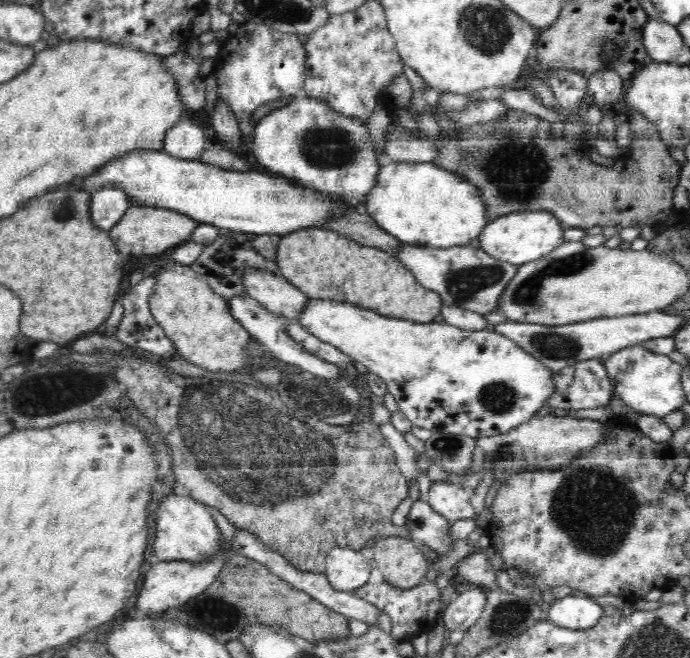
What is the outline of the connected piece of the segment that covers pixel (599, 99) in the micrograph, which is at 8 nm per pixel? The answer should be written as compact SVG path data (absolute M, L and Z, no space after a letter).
M602 70L600 73L588 77L589 89L593 94L594 102L600 107L610 108L619 100L623 100L624 84L627 83L618 74L610 70Z

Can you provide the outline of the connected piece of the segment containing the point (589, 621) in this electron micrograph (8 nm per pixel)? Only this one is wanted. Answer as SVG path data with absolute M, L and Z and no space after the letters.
M568 595L555 599L548 610L546 620L555 626L572 630L592 629L604 617L602 600L590 595Z

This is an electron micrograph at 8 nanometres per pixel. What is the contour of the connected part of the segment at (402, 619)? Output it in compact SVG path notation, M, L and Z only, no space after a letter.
M424 580L414 588L408 589L398 588L386 581L379 584L366 583L353 593L356 598L374 604L391 619L391 637L394 640L411 642L412 639L425 637L428 630L438 622L438 618L443 617L447 607L440 599L440 591L435 582Z

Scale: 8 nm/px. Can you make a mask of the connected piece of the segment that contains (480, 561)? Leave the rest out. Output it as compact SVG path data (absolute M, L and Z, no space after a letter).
M480 551L474 552L470 557L462 559L457 564L458 573L470 583L485 589L499 589L496 584L496 573L488 558Z

